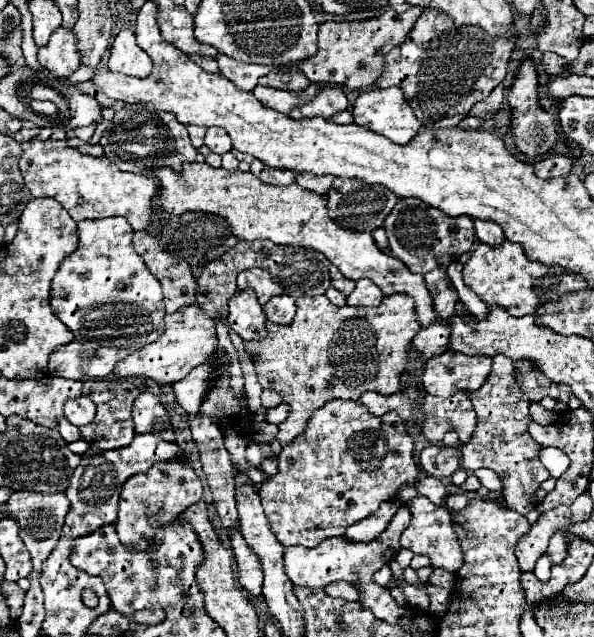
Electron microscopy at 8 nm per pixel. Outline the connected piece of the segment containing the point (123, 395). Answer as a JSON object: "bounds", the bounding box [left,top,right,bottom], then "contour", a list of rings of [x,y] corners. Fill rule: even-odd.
{"bounds":[80,379,140,451],"contour":[[[90,379],[90,381],[83,382],[82,395],[89,397],[96,405],[94,421],[80,427],[82,439],[88,441],[90,447],[100,449],[100,451],[130,445],[130,441],[136,435],[130,409],[132,409],[134,399],[140,395],[140,389],[130,381],[114,381],[114,383],[110,383],[110,381],[104,381],[104,379]]]}

